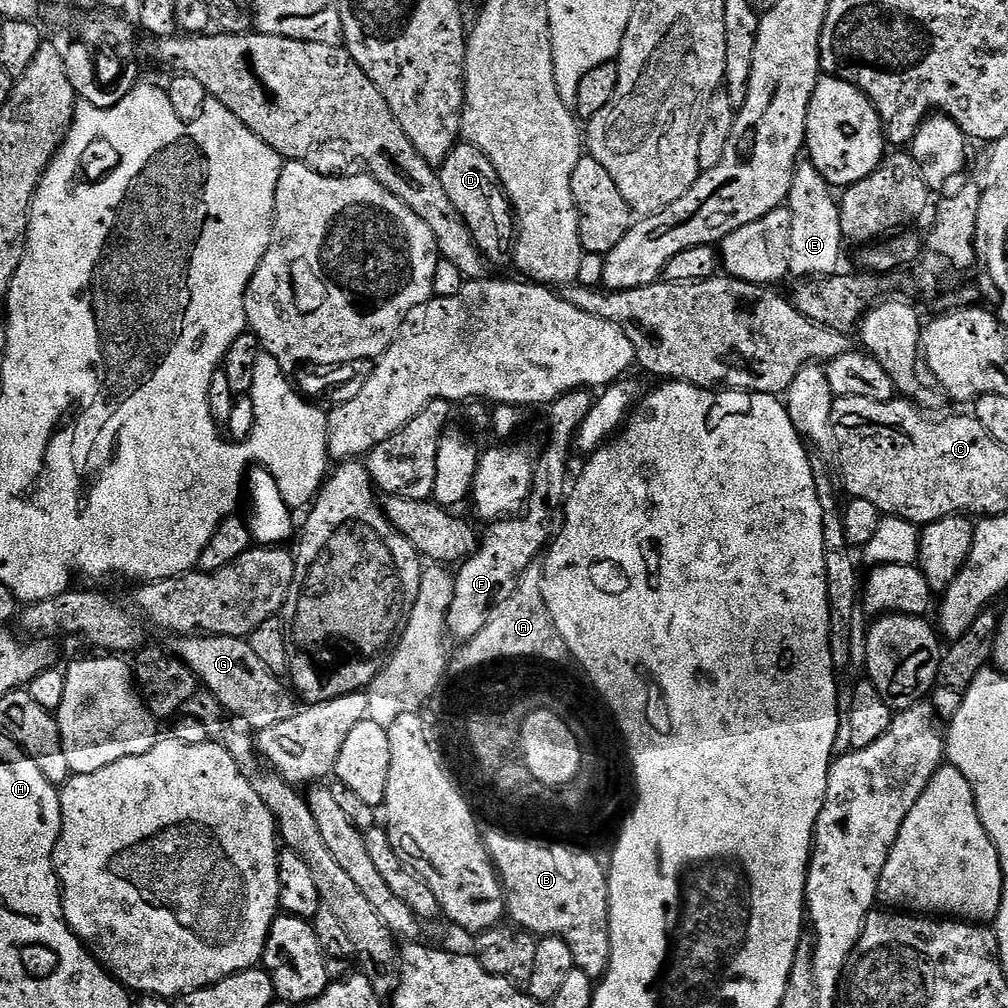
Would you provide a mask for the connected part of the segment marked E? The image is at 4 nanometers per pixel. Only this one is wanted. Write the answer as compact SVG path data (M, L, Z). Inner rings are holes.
M803 161L796 167L794 181L791 183L790 194L786 206L791 213L791 271L797 272L800 278L819 278L822 276L837 275L842 256L842 242L845 236L841 230L840 207L837 197L832 194L833 189L829 182L821 175L820 171L811 164L811 161Z

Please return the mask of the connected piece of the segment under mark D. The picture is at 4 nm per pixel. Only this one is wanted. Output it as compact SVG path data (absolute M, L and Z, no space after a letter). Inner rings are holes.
M467 142L457 143L440 165L438 172L443 189L455 208L462 214L475 244L489 263L502 264L511 259L514 250L516 223L511 203L493 164L478 147Z

